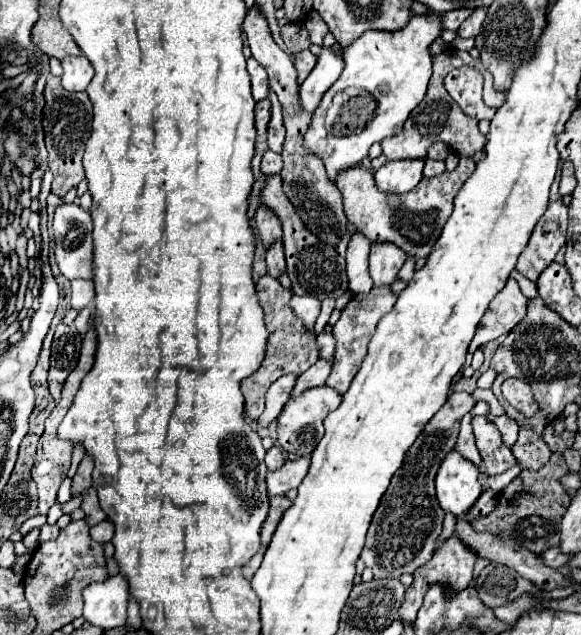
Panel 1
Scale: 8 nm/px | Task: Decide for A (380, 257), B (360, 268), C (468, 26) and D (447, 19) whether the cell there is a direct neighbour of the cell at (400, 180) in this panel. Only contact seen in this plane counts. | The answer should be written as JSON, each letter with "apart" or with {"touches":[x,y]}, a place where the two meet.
{"A":"apart","B":"apart","C":"apart","D":"apart"}

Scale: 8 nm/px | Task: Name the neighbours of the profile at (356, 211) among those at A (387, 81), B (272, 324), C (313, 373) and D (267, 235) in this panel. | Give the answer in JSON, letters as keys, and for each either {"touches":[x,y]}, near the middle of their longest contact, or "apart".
{"A":{"touches":[347,169]},"B":"apart","C":"apart","D":"apart"}

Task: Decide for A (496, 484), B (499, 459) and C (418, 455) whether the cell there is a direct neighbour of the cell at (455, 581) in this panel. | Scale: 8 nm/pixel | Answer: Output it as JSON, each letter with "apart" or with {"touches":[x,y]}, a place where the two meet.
{"A":"apart","B":"apart","C":{"touches":[429,559]}}

